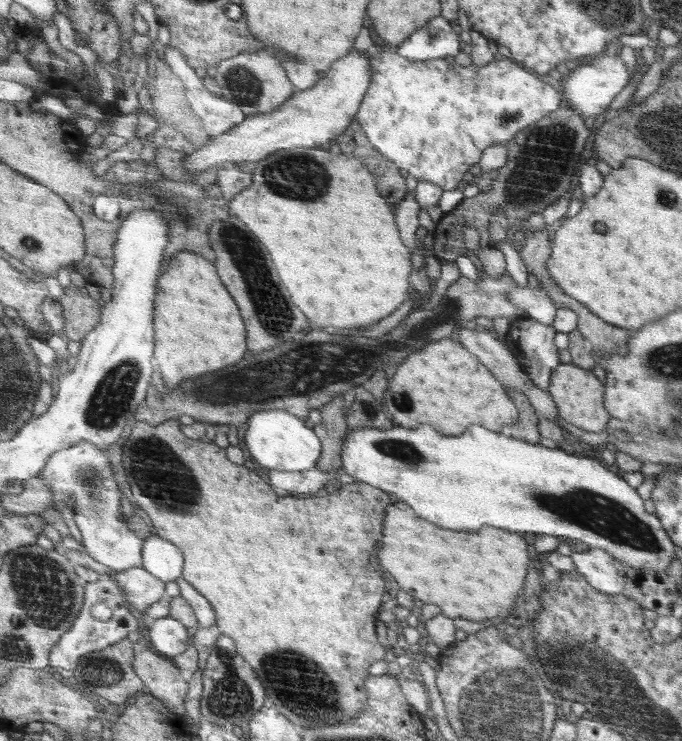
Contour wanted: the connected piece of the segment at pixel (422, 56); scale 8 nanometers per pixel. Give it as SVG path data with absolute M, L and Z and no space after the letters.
M442 15L430 19L420 30L413 32L402 44L393 47L394 52L406 60L424 62L454 57L460 52L458 34L452 32L448 20Z

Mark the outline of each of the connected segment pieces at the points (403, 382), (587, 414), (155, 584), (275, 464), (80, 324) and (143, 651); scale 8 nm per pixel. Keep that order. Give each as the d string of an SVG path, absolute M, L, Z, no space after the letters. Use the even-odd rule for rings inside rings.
M446 338L430 343L430 348L414 351L414 356L397 366L393 378L388 381L388 390L384 392L385 410L390 414L394 424L406 428L418 428L420 424L432 424L442 434L462 434L470 424L482 424L484 428L494 428L499 432L504 426L512 426L519 419L516 403L508 398L504 385L492 376L489 368L478 360L477 356L460 344L457 339Z
M560 363L555 367L547 392L554 400L558 408L557 414L560 417L588 432L604 430L607 427L606 424L609 424L608 420L612 418L611 413L604 410L604 406L602 406L604 388L598 382L598 378L588 374L588 370L582 370L574 363Z
M143 566L112 573L113 580L126 594L125 599L138 615L166 596L165 582Z
M270 409L269 411L257 412L251 416L248 424L245 425L244 444L248 448L246 450L247 455L254 458L257 465L266 466L265 470L302 472L316 467L321 458L321 439L314 428L309 428L301 417L294 416L293 413L285 410Z
M70 285L58 299L66 320L64 333L70 340L83 343L90 332L101 322L101 307L90 297L88 288Z
M137 641L133 644L133 651L135 652L132 663L134 672L141 678L145 691L152 696L157 697L166 705L172 712L184 716L186 709L184 708L184 701L189 689L189 682L181 670L169 659L156 650L153 650L146 642Z

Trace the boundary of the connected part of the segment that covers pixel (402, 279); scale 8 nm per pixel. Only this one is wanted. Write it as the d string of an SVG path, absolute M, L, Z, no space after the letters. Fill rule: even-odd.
M292 148L288 150L278 150L268 155L265 159L259 160L252 169L253 182L244 191L236 195L231 201L227 202L229 212L233 212L242 222L247 225L258 237L259 241L265 245L274 264L278 264L278 272L282 272L282 284L290 288L290 296L294 296L294 304L310 316L318 328L334 326L334 328L364 328L368 322L380 321L380 318L387 318L402 304L408 292L408 276L412 272L412 262L410 262L410 252L401 241L399 228L397 227L394 213L390 210L388 203L382 198L380 191L375 185L374 177L371 172L357 158L347 157L346 155L331 154L326 148Z

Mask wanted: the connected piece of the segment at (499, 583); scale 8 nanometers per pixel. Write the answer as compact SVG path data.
M402 501L392 502L384 518L382 547L376 553L376 561L396 580L396 584L418 598L424 604L435 604L448 618L465 618L472 621L485 621L495 616L506 617L514 608L518 594L522 592L530 554L528 544L521 534L514 534L503 528L480 528L476 532L456 532L438 528L422 518L418 518L413 508Z

